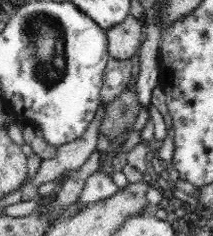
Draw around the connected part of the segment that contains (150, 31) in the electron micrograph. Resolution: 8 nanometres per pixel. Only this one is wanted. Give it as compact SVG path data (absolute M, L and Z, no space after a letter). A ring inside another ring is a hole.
M154 20L146 26L146 39L140 46L139 77L136 81L136 93L142 107L150 104L151 93L159 84L160 68L156 61L158 43L161 41L160 26Z

